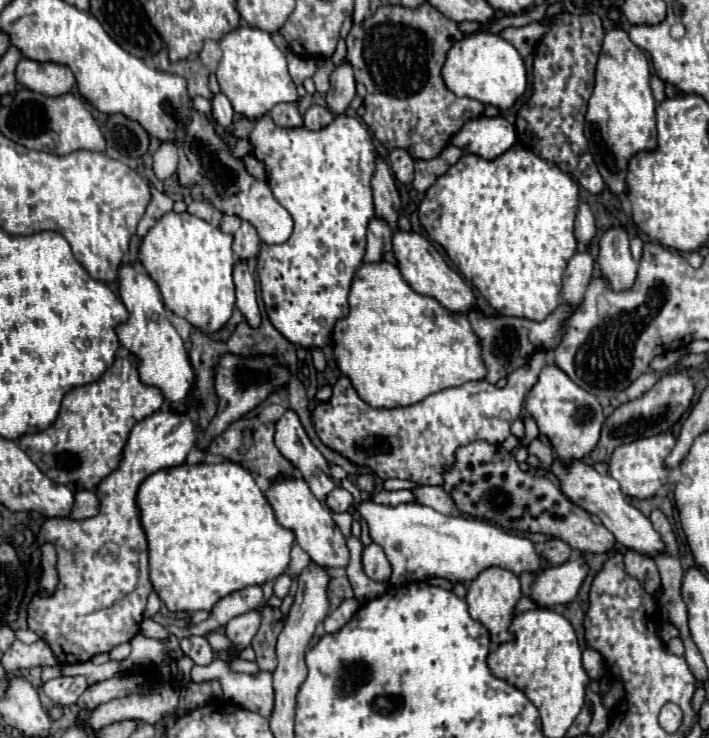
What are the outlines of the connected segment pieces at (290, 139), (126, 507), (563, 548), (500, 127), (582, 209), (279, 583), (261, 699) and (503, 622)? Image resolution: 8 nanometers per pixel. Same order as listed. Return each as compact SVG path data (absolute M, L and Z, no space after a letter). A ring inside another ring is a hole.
M267 113L255 123L249 139L253 143L255 157L267 167L269 187L275 199L291 213L295 221L293 235L285 243L261 245L257 275L265 311L273 327L293 345L303 349L333 347L333 327L349 313L349 287L355 271L363 265L365 235L369 221L375 215L371 203L371 179L375 175L377 147L373 137L363 123L347 115L337 115L333 123L319 131L309 131L305 127L277 127Z
M175 411L153 413L131 429L119 467L97 485L97 517L83 521L47 519L43 523L37 537L37 547L31 553L31 565L37 565L39 569L41 545L55 545L59 583L51 595L35 593L35 597L29 601L29 629L45 639L61 663L85 663L97 653L109 653L117 645L129 643L139 633L143 609L153 586L148 575L147 539L141 529L135 495L141 481L151 473L183 465L193 445L195 425L191 423L189 415ZM109 545L115 545L115 553L109 553Z
M557 537L547 539L547 543L541 547L541 551L543 551L543 555L547 555L547 559L551 559L551 565L561 565L561 563L569 561L569 557L573 553L573 549Z
M503 117L471 119L451 139L451 143L461 151L479 155L487 161L493 161L509 151L515 141L515 127Z
M579 201L577 205L577 219L575 219L575 235L579 247L589 247L593 235L595 235L595 219L591 213L591 207L585 201Z
M283 573L283 575L279 575L277 579L275 579L275 587L273 587L273 593L279 597L279 599L283 599L287 593L289 593L289 589L291 589L291 577L287 575L287 573Z
M213 661L209 665L195 665L193 681L203 683L217 679L223 685L223 697L247 711L255 711L263 717L269 717L273 711L273 675L271 673L233 673L227 667L227 661Z
M489 567L485 569L479 577L475 577L467 589L467 607L473 619L481 621L487 631L491 633L491 645L499 647L501 643L513 641L513 633L509 631L509 625L513 621L513 611L517 601L521 599L521 585L519 579L515 575L511 575L511 571L501 569L501 567Z

